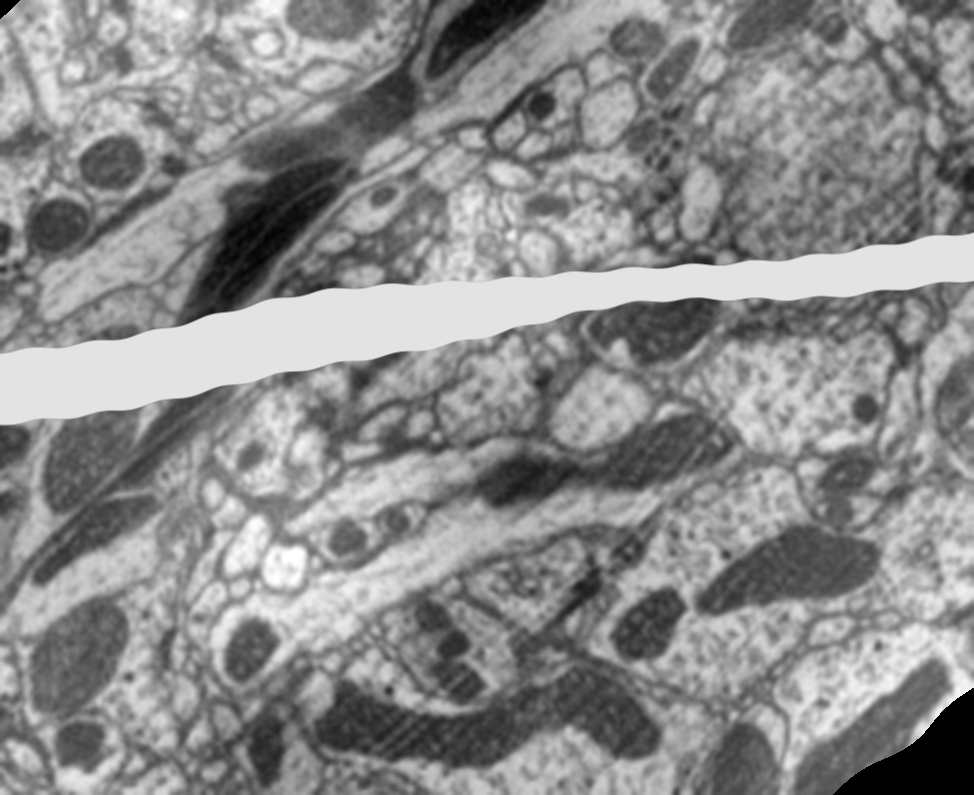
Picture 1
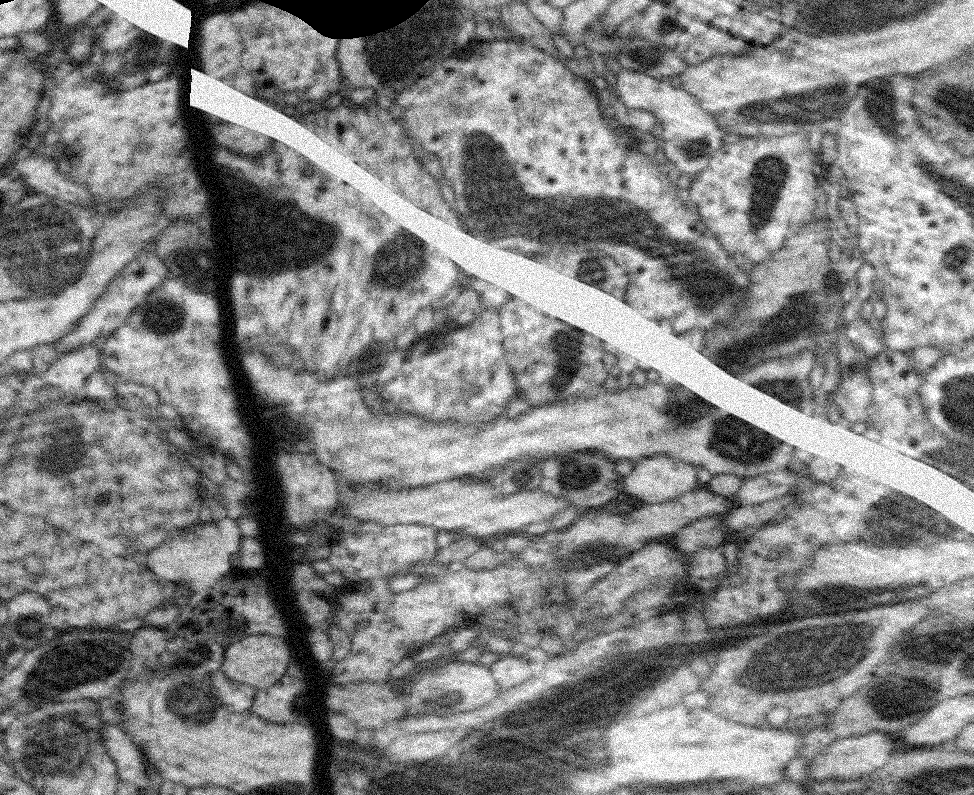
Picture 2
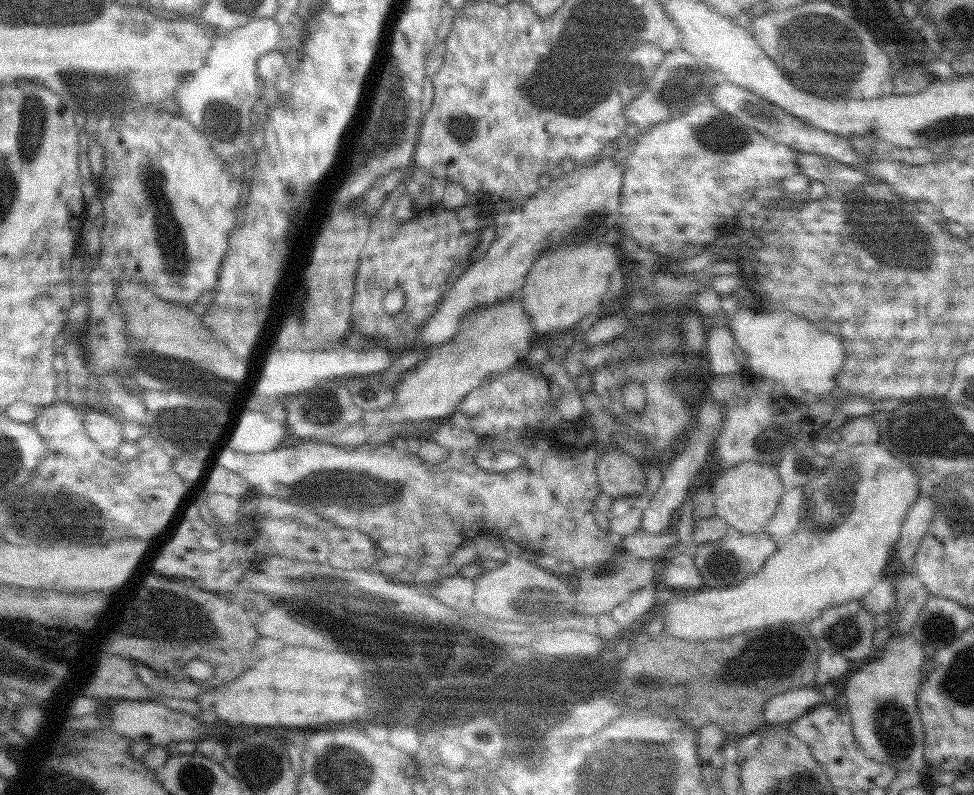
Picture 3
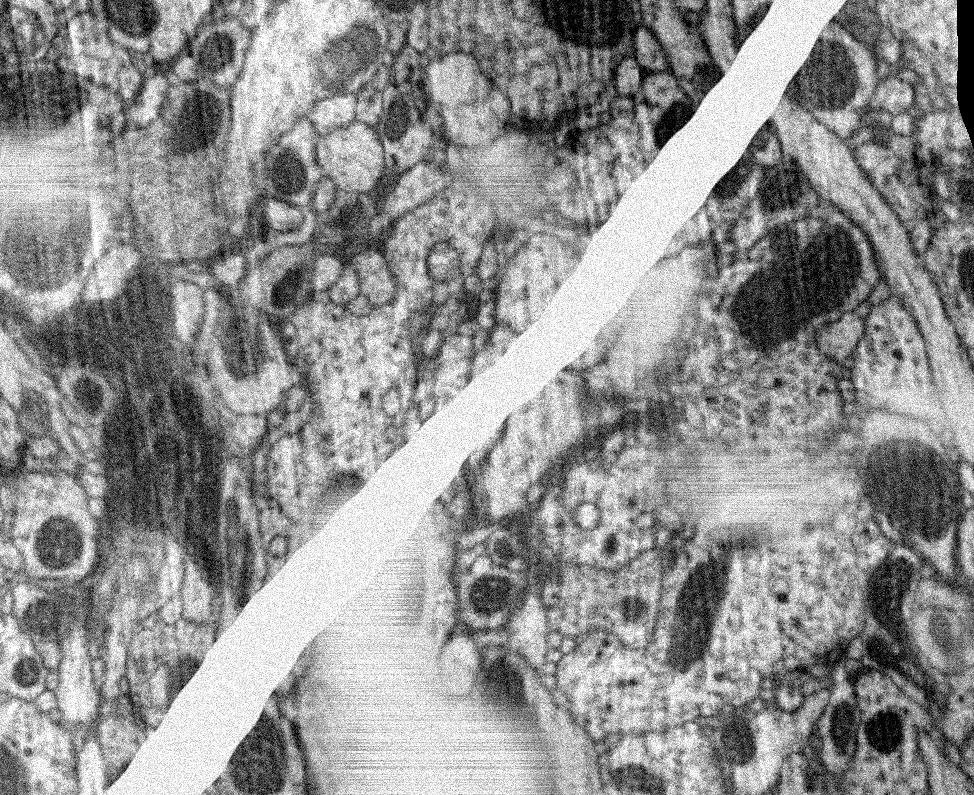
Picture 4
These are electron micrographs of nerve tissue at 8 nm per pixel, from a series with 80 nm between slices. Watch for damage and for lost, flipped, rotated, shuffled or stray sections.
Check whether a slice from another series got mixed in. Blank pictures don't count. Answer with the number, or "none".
none

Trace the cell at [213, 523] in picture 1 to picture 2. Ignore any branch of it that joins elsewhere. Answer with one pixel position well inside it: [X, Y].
[703, 534]

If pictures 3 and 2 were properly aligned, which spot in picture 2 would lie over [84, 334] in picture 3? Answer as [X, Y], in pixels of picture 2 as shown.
[849, 282]

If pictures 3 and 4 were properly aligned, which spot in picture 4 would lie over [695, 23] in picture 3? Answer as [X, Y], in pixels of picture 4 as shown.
[836, 182]

